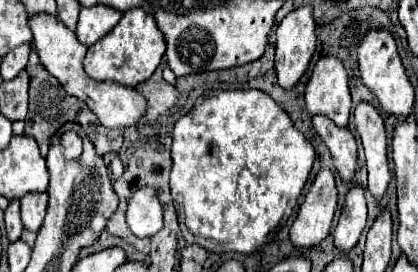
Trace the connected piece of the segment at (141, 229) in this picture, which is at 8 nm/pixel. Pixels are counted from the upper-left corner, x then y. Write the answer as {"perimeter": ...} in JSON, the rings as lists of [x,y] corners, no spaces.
{"perimeter":[[[154,188],[136,190],[130,198],[130,206],[126,212],[128,226],[138,238],[152,238],[162,228],[162,206],[156,198]]]}

